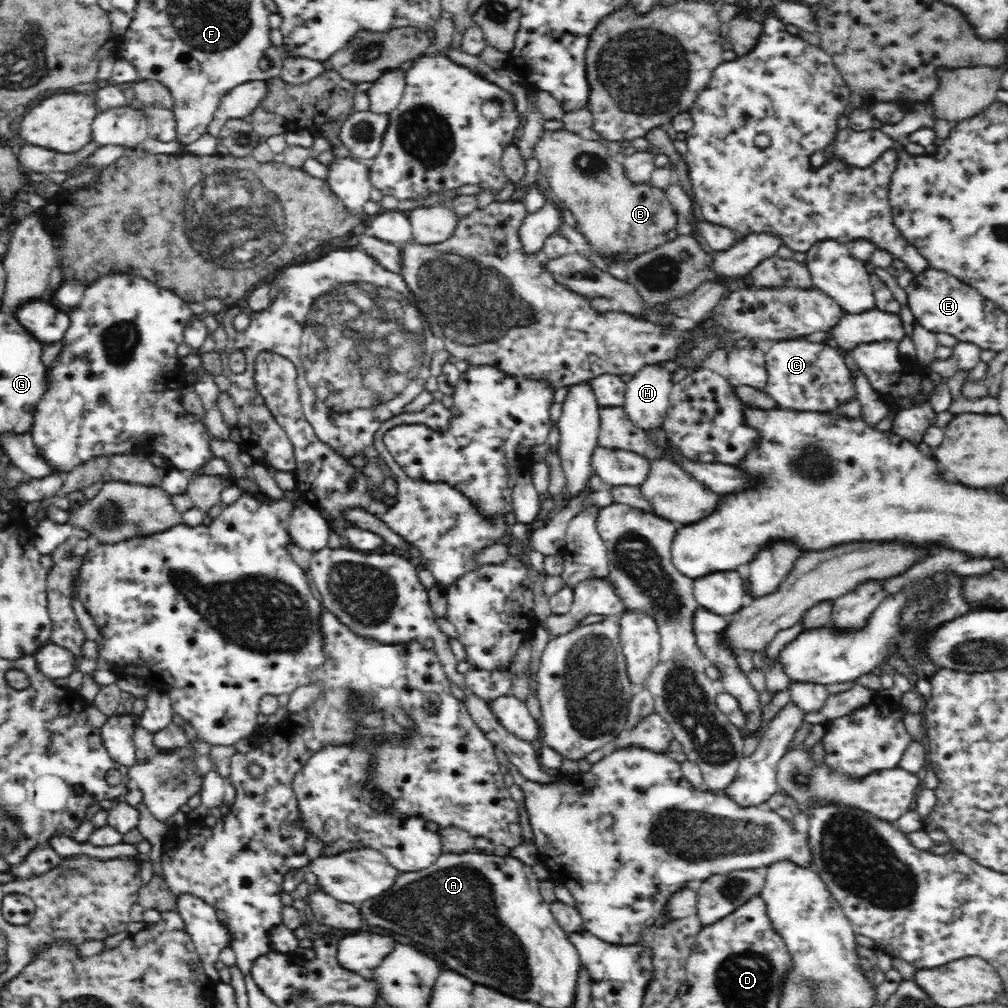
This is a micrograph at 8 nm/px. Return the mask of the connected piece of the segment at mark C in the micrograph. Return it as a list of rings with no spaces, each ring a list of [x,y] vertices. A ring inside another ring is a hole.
[[[803,338],[776,340],[765,353],[765,369],[767,378],[762,391],[782,409],[836,411],[859,398],[852,369],[836,346]]]

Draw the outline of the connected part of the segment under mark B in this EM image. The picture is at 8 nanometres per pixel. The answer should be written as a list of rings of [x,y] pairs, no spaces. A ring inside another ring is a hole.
[[[562,128],[544,129],[533,144],[533,157],[534,160],[538,160],[539,172],[547,178],[550,191],[574,214],[578,221],[578,231],[584,234],[602,256],[619,252],[628,261],[634,255],[668,240],[666,232],[676,226],[677,221],[667,208],[663,190],[654,189],[648,184],[640,184],[640,186],[630,184],[624,178],[619,159],[611,157],[607,149],[596,140],[586,140]]]

